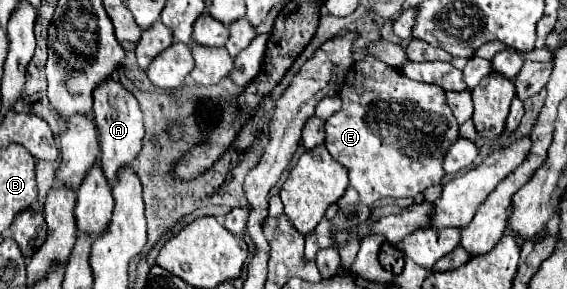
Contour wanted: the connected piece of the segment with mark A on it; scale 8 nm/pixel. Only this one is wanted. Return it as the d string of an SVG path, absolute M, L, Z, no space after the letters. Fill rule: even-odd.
M110 79L110 83L102 83L94 89L94 125L98 129L98 145L100 145L100 167L110 185L118 181L118 171L130 165L142 147L144 123L138 101L126 91L118 81Z

